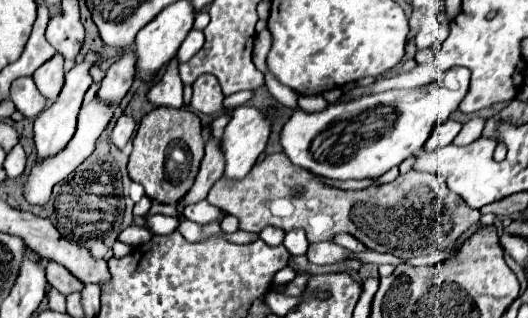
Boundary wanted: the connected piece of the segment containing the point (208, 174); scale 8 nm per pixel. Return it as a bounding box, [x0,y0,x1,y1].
[178,135,224,207]

